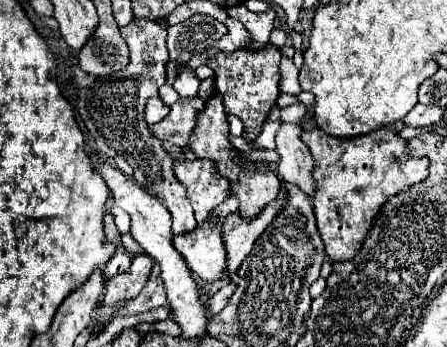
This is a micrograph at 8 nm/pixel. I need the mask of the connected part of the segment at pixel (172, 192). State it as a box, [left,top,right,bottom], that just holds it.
[77,19,197,235]

